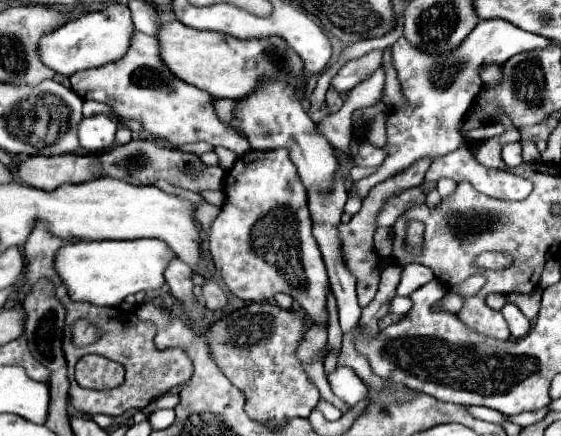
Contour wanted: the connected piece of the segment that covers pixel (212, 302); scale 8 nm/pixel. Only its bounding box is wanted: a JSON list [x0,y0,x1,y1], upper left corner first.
[202,279,226,311]

